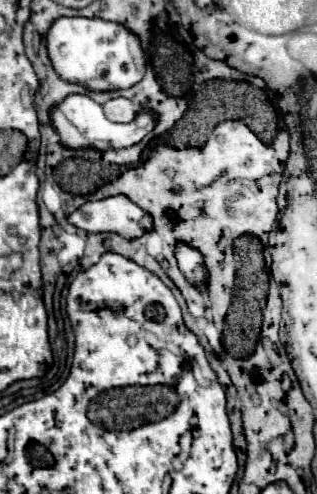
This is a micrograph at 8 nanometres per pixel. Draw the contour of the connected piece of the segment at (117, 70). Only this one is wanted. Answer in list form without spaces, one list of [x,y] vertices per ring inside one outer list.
[[[59,17],[47,31],[47,51],[53,69],[63,81],[85,85],[91,91],[129,89],[145,75],[147,57],[141,41],[121,23],[89,17]]]

